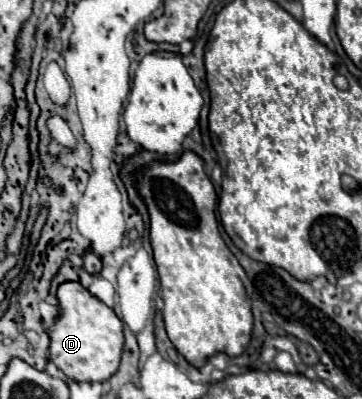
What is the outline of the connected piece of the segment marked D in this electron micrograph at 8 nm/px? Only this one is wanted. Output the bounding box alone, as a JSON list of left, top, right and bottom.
[49,281,123,381]

